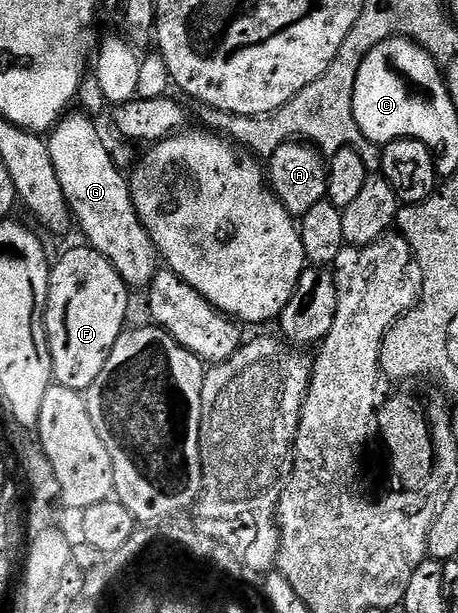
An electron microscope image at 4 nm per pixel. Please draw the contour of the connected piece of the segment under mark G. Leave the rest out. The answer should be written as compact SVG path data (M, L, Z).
M84 112L72 113L65 113L52 127L46 143L75 225L88 237L87 245L106 256L129 287L147 287L156 275L158 255L152 237L136 215L129 179L116 166L109 144L104 143L99 128L88 119L91 117Z

